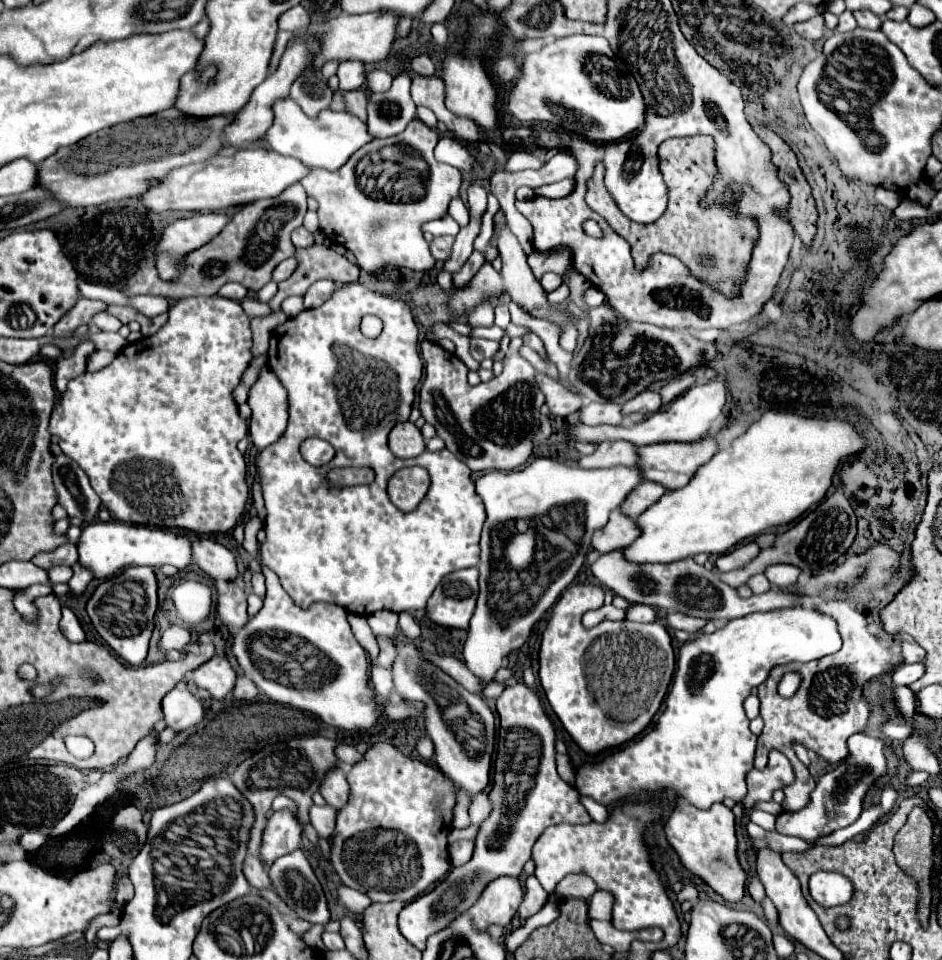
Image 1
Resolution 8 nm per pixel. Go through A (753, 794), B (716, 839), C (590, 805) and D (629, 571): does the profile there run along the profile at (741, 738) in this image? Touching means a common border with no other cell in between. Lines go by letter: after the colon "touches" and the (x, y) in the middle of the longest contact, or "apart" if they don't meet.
A: touches (746, 784)
B: touches (695, 805)
C: touches (595, 800)
D: touches (758, 611)

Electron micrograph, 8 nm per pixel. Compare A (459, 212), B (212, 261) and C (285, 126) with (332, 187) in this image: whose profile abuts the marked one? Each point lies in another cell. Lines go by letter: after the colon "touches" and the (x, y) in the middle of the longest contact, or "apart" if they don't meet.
A: touches (450, 202)
B: touches (304, 189)
C: touches (344, 162)

